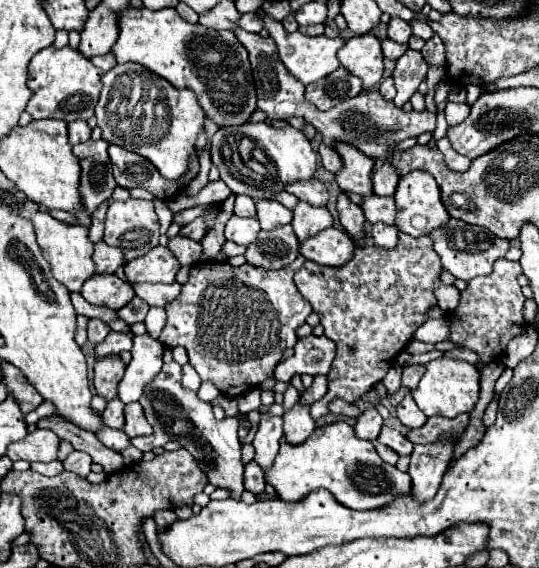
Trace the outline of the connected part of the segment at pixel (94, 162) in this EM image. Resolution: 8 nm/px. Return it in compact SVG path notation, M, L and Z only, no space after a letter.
M88 139L76 145L74 155L80 159L82 177L80 177L80 193L84 197L84 207L92 213L102 201L112 197L116 181L112 177L112 165L108 157L108 141L104 139Z

